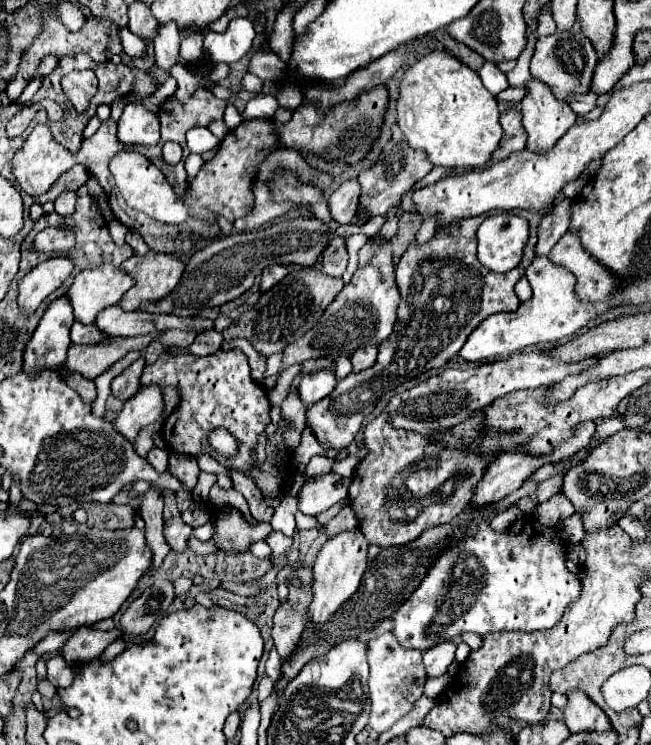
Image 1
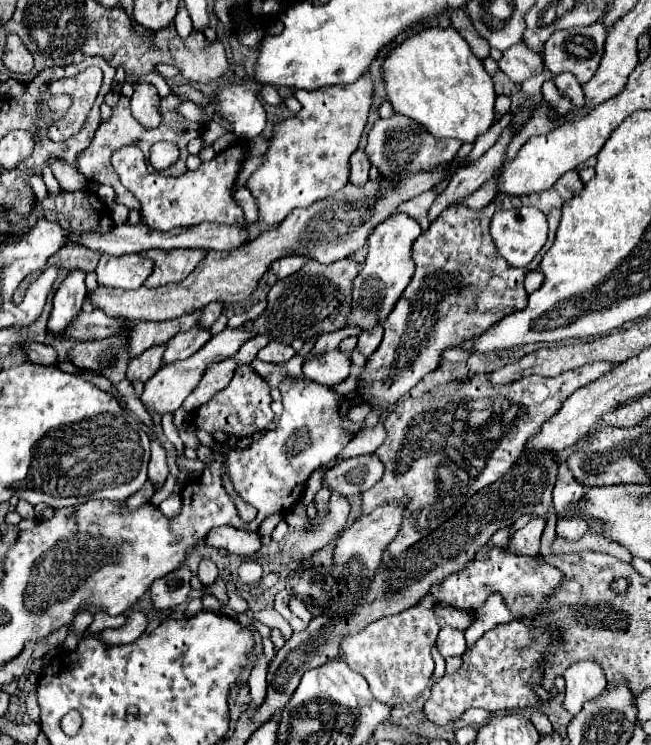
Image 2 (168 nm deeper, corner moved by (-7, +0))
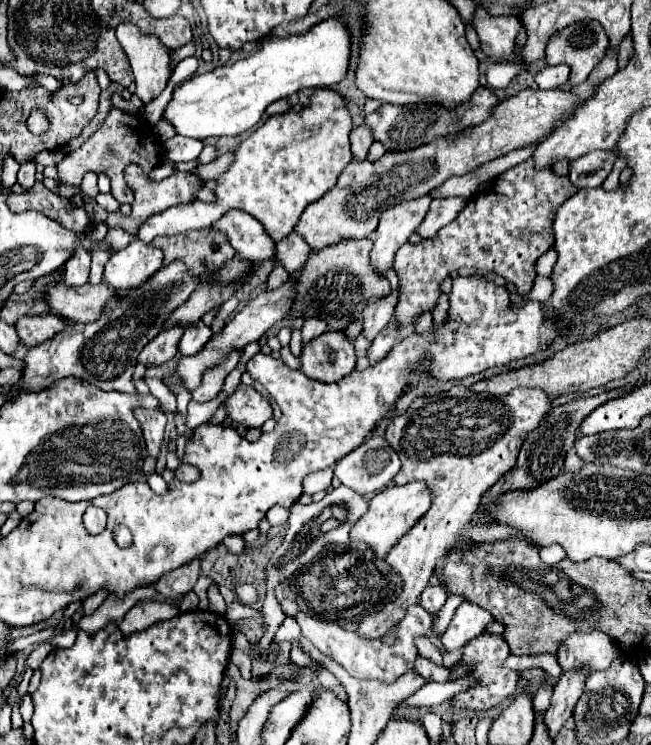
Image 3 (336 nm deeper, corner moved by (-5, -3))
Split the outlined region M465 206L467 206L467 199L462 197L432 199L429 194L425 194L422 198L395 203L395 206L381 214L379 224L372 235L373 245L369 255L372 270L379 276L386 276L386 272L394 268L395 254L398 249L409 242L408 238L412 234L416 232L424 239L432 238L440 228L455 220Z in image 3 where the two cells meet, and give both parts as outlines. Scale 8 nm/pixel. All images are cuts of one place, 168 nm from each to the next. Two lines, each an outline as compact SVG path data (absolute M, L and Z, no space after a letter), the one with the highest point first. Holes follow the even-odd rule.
M425 194L422 198L395 203L395 206L381 214L372 235L373 245L369 255L372 270L376 274L384 277L386 272L394 268L395 254L422 225L431 202L432 197Z
M462 197L432 199L426 217L422 225L416 229L416 233L424 239L432 238L440 228L455 220L465 206L467 206L467 199Z

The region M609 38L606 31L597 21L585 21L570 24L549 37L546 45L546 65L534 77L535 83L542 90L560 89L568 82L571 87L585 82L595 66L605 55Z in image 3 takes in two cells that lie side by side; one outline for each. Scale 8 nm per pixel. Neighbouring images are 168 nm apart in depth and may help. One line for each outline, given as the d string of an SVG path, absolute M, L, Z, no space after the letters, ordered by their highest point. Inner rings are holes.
M585 21L570 24L566 29L562 29L549 37L546 45L546 65L557 66L559 64L567 64L571 74L569 83L571 87L577 86L578 83L585 82L594 70L595 66L602 60L605 55L609 38L606 31L597 21Z
M567 64L545 65L536 73L534 80L542 90L555 90L569 82L570 74L571 71Z

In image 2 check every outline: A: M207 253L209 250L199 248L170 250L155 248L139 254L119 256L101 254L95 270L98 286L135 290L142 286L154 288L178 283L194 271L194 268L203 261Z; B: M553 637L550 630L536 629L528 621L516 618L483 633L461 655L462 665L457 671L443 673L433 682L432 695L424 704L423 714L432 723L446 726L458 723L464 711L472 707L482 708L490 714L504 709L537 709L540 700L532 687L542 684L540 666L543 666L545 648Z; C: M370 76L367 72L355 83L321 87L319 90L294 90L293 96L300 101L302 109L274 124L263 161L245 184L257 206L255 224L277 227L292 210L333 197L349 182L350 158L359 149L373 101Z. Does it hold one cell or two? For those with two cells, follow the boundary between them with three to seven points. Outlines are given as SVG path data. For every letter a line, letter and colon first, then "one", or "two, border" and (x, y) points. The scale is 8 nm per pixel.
A: two, border (138, 254), (149, 257), (153, 261), (153, 269), (145, 279), (145, 285)
B: one
C: one

